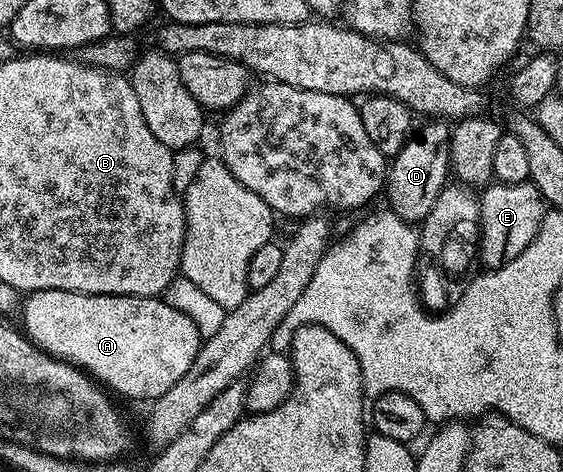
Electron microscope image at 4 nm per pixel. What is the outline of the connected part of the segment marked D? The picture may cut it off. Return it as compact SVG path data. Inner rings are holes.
M431 118L426 123L390 161L385 181L385 197L391 203L388 204L390 211L412 226L418 225L429 210L433 210L441 190L449 183L452 125L443 118Z

